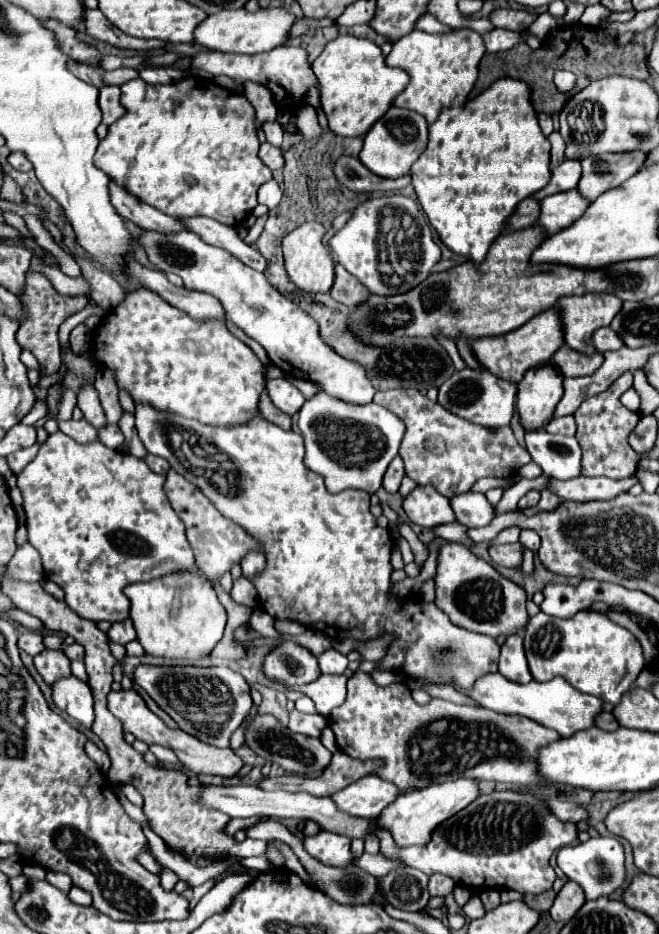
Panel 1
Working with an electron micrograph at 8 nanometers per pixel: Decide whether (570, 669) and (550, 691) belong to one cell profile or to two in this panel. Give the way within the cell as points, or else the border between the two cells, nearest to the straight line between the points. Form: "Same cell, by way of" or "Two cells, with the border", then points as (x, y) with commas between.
Two cells, with the border (533, 679), (536, 682), (549, 682), (552, 678), (561, 676), (576, 690), (596, 698), (601, 698), (603, 703)

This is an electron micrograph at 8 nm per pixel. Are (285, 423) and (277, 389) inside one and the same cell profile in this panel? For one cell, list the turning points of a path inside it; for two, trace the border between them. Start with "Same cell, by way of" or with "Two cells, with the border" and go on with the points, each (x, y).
Two cells, with the border (265, 389), (272, 404), (284, 412), (284, 414), (289, 414), (292, 417)

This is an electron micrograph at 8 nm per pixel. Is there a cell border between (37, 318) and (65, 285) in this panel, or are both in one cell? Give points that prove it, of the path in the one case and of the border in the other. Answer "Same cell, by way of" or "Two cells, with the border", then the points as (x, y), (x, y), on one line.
Two cells, with the border (29, 271), (43, 274), (43, 276), (51, 281), (55, 290), (59, 294), (63, 294), (63, 296), (74, 297), (80, 295), (86, 296), (89, 299)

